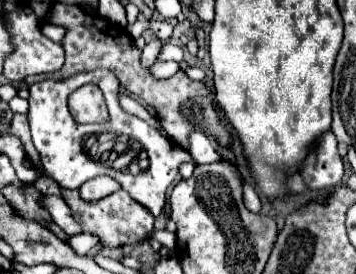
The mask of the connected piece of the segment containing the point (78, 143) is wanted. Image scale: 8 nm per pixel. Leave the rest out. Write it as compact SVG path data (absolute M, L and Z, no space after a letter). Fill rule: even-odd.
M109 69L83 71L61 81L45 79L33 83L29 87L31 97L27 119L31 127L33 145L39 153L39 167L63 189L79 189L85 181L105 173L119 181L119 185L135 201L139 201L157 217L165 205L165 193L177 177L181 163L193 163L195 167L198 163L189 155L189 151L173 145L169 139L163 139L159 131L153 129L149 123L125 113L119 105L117 89L119 81L115 79L115 75L111 75ZM87 83L97 85L105 95L110 117L107 125L81 125L71 117L67 109L67 97Z

